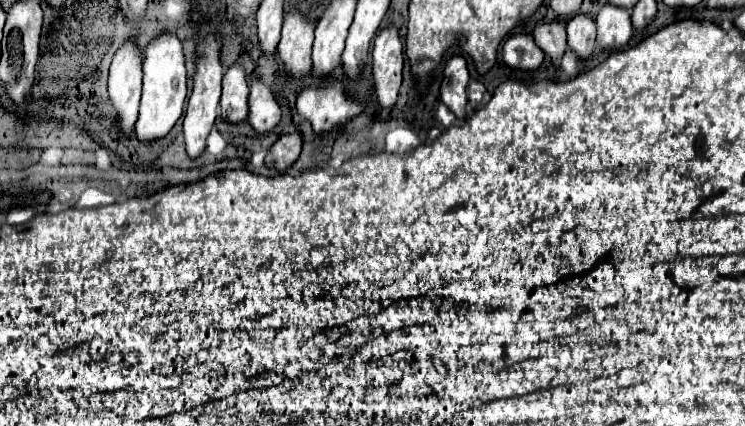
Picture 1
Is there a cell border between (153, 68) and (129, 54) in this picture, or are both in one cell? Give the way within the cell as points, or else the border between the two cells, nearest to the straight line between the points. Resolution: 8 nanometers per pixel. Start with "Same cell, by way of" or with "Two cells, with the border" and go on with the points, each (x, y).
Two cells, with the border (134, 131), (134, 126), (138, 119), (138, 112), (140, 109), (140, 98), (142, 95), (142, 78), (144, 75), (142, 70), (142, 64), (144, 58)

